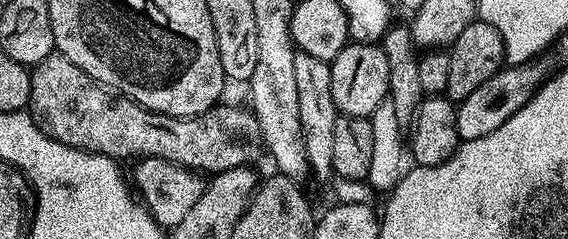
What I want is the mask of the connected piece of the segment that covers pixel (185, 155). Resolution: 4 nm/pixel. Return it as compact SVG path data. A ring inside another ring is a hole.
M59 54L48 56L42 63L35 65L31 73L32 90L28 99L31 115L50 138L71 148L111 156L117 162L153 156L197 174L215 174L252 166L257 163L255 160L259 158L260 152L262 156L260 127L255 112L247 107L235 108L232 104L221 102L200 116L167 116L161 112L152 112L126 96L113 94L97 80L91 80L85 72L78 70L74 62Z

